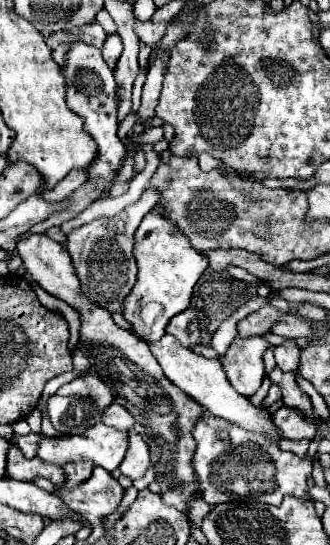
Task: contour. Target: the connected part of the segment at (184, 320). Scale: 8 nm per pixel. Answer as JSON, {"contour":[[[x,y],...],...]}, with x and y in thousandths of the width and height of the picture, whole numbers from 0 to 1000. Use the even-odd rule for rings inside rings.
{"contour":[[[573,563],[567,571],[530,578],[512,589],[506,611],[536,618],[548,633],[579,640],[591,633],[609,633],[609,600],[603,596],[609,596],[609,582],[597,578],[597,567]]]}

